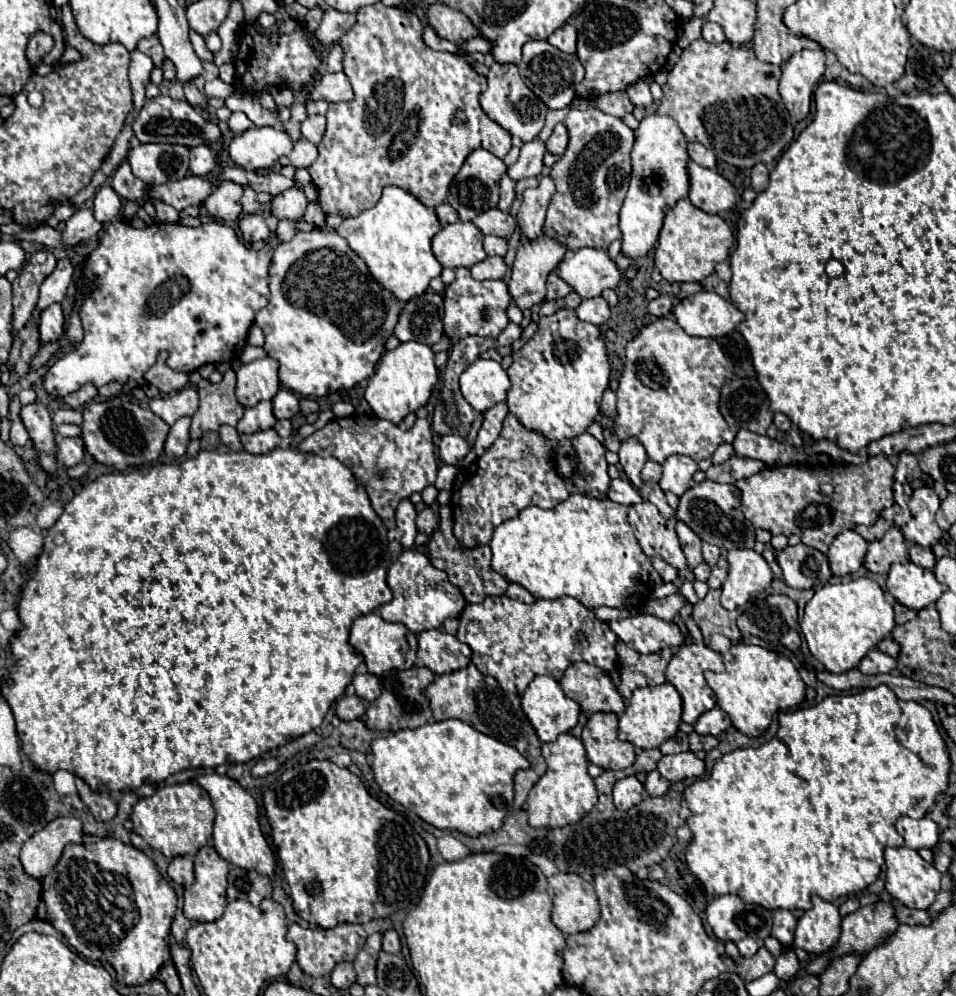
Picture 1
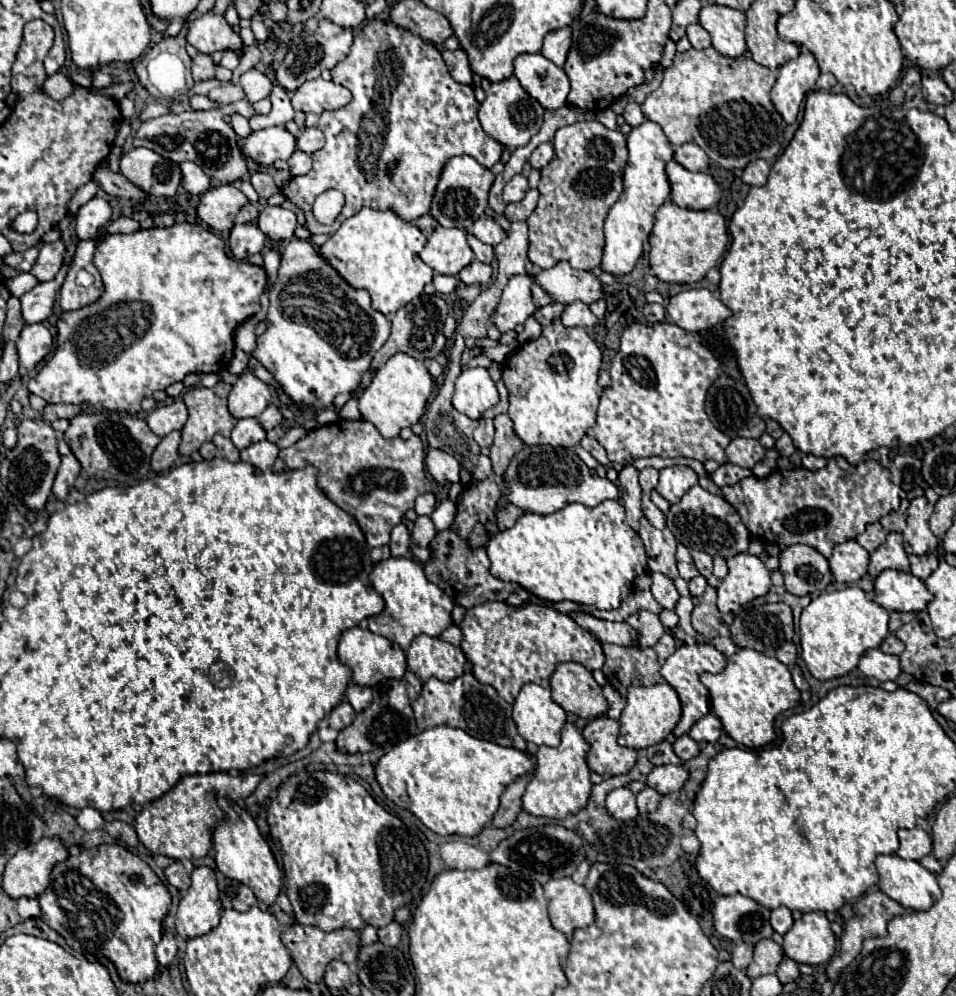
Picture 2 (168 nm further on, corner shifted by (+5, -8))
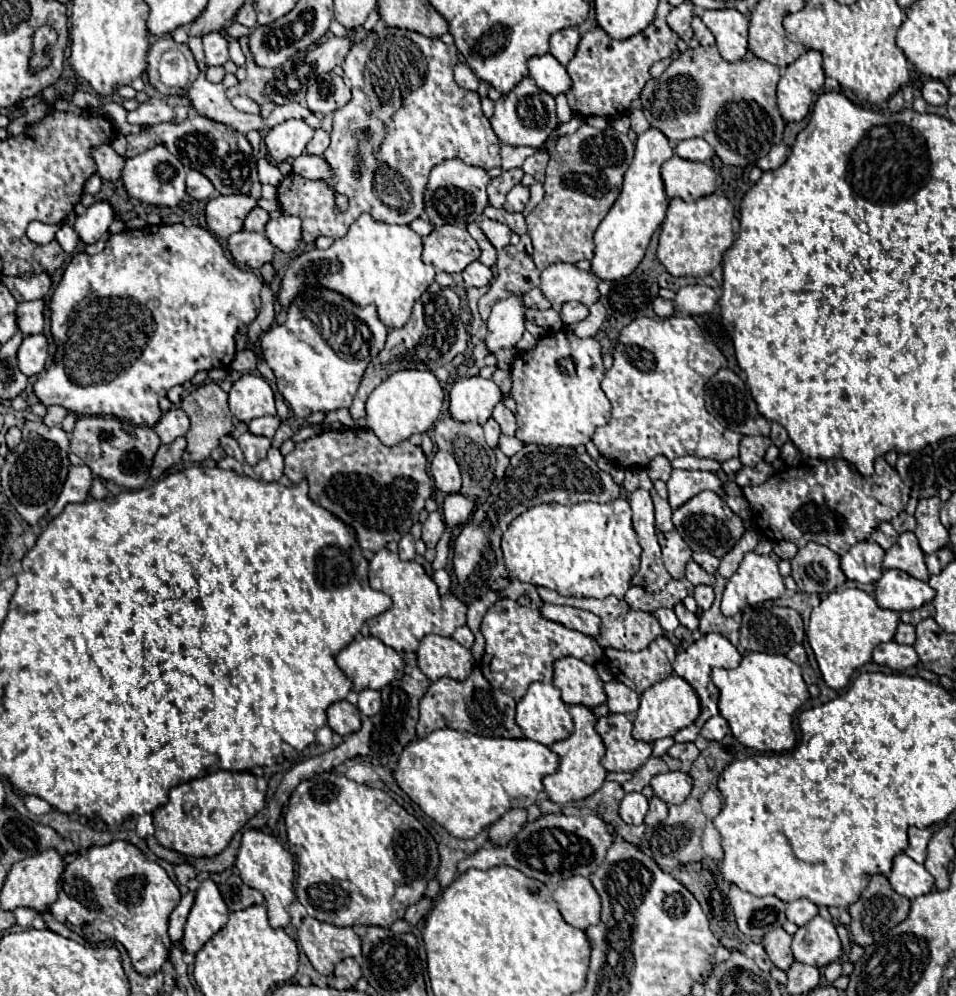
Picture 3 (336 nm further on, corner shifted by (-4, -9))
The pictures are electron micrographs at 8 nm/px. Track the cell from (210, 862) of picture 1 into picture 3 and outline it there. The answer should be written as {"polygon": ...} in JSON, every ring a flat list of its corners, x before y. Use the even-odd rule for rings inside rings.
{"polygon":[[211,879,201,881,185,923,185,935,181,941,185,951,195,955,205,945,205,941,209,941,219,929,225,927,227,915,229,911,217,885]]}

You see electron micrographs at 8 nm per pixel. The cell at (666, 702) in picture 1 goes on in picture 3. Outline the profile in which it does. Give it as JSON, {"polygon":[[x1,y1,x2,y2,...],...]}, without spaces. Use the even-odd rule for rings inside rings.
{"polygon":[[671,675,641,693,641,705,633,719,633,737,637,741,653,743,663,737,673,737,679,729,691,725,699,717,699,697,691,685,679,675]]}

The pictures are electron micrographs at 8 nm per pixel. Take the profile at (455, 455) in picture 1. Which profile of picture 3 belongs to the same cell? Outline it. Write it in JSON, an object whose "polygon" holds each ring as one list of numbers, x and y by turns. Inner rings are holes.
{"polygon":[[449,451,435,453,429,473,433,477,435,487,443,493,457,493,461,489,461,469,453,455,449,455]]}

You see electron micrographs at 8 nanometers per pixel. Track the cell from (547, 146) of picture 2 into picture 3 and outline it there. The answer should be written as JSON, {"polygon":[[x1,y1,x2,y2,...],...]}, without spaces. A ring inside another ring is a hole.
{"polygon":[[539,151,531,157,525,159,523,163,523,171,529,173,529,175,537,175,537,173,545,173,545,167,547,167,547,161,549,161,549,151]]}

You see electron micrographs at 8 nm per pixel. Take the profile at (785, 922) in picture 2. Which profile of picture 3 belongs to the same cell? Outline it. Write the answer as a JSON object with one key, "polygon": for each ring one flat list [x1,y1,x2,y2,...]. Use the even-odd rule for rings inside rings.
{"polygon":[[797,899,793,903,787,903,785,915,791,923,795,923,797,927,803,927,817,915,817,905,811,903,809,899]]}

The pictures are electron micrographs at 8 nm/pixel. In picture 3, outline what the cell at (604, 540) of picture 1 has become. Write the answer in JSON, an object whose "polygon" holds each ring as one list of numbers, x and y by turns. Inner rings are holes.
{"polygon":[[619,497,609,503,575,503,575,505,537,505,519,515,501,537,503,561,513,579,541,585,557,591,563,597,593,597,605,599,615,595,623,599,631,587,631,577,637,573,641,545,631,523,631,507,627,499]]}

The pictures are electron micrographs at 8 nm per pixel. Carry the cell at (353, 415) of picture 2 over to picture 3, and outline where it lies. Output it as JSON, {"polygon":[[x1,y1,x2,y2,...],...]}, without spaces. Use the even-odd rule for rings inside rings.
{"polygon":[[443,287,439,293,423,293,413,307,413,313,409,317,409,321,399,327,399,329,389,329,389,337,385,343,385,349,377,355,377,361,369,363,365,377,359,385,357,395,353,397,353,403,349,407,351,417,359,419,365,417,365,401,371,395,371,391,385,381,391,373,399,371,399,369,439,369,447,363,453,361,455,355,463,353,467,349,467,341,469,335,459,319,459,297,453,289]]}

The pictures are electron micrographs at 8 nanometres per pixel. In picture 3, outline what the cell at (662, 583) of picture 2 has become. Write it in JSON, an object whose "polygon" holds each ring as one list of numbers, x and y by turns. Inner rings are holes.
{"polygon":[[679,601,675,607,675,615,677,615,677,619,681,621,681,625,685,625,687,629,691,629,691,631,697,631,697,627,699,627,699,619,697,619,697,615,695,613,691,613,691,611,687,611,685,609,685,605]]}

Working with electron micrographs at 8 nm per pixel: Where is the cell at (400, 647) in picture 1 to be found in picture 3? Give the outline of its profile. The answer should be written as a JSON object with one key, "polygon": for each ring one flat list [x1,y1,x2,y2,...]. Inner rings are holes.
{"polygon":[[371,635,357,637,335,659,337,659,337,665,341,667,341,671,353,681,353,689,357,693,363,689,377,689,379,691,385,685,389,685,393,679,401,679,401,675,405,673,403,657,397,651,393,651,393,647,387,647,377,637,371,637]]}

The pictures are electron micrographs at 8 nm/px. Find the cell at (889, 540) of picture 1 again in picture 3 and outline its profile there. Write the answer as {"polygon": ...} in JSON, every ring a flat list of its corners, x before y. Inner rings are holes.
{"polygon":[[901,533,899,535,897,543,885,553,883,569,901,569,901,571,905,571,911,577,917,577,921,581,929,579,923,551,921,551,919,541,913,533]]}

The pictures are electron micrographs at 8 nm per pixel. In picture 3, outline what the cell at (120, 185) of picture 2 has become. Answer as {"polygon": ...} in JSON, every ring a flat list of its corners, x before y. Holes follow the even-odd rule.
{"polygon":[[101,145,93,149,93,159,97,163,97,175,105,181,121,181,121,171,125,159,113,151,111,145]]}

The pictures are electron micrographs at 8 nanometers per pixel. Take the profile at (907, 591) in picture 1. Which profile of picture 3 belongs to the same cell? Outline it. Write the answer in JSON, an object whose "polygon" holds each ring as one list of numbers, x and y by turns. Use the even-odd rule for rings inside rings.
{"polygon":[[887,569,875,583,875,599,883,609,891,611,913,611,933,601,935,591,905,571]]}

